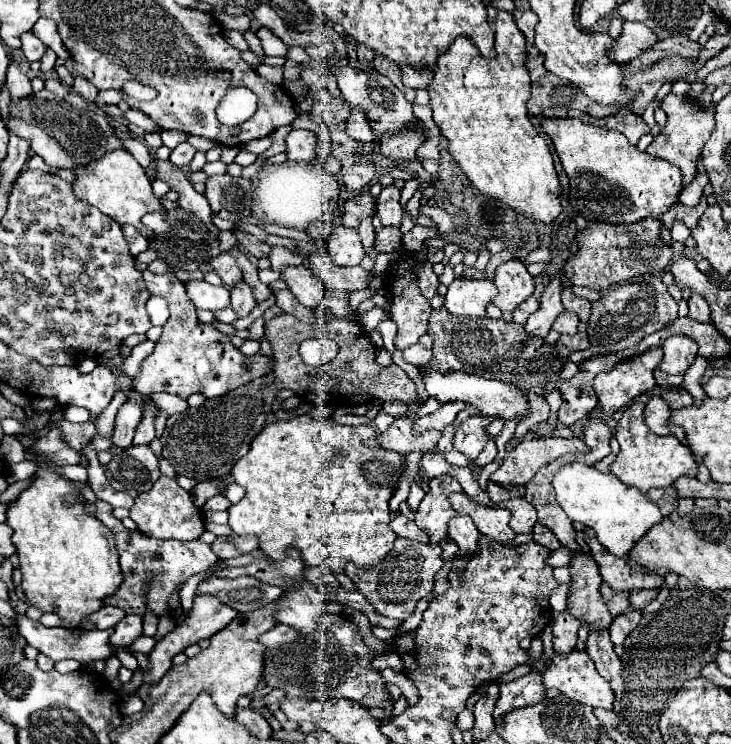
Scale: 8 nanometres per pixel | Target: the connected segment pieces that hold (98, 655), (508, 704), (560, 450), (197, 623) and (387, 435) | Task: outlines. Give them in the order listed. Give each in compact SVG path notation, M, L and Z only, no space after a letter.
M15 612L15 626L19 630L19 634L27 640L29 646L37 648L39 652L47 654L49 658L57 660L65 660L65 658L73 658L79 662L91 662L91 660L101 660L101 658L109 658L115 648L111 648L107 644L109 636L111 636L111 628L109 630L67 630L67 628L45 628L41 622L27 618L27 614Z
M527 674L521 676L513 682L503 682L499 684L499 700L495 704L495 720L499 720L505 712L521 706L531 706L537 704L545 698L545 688L541 684L541 678L537 674Z
M535 438L535 440L521 440L519 446L501 462L499 470L491 474L491 480L495 484L501 484L505 488L511 486L523 486L529 482L539 466L549 464L551 460L563 456L563 454L577 454L587 452L583 440L567 440L567 438Z
M197 594L195 596L195 602L193 602L193 610L189 612L189 616L185 618L185 622L181 622L171 634L167 634L161 642L155 644L153 652L147 656L149 662L151 662L151 668L149 672L143 672L143 682L157 682L163 678L163 674L171 668L171 658L179 652L183 652L187 646L199 642L201 638L211 638L215 632L223 630L233 618L237 616L237 610L231 610L231 606L223 604L219 598L215 598L213 594Z
M409 418L395 420L385 432L381 432L375 440L369 440L369 446L393 450L397 454L409 454L409 452L431 452L435 450L441 432L439 430L427 430L419 436L411 434L413 422Z

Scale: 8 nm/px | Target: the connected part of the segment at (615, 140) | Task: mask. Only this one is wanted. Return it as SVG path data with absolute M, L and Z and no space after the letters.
M543 118L541 128L553 140L555 152L565 168L565 174L569 176L569 204L583 218L611 224L629 224L647 216L661 218L661 214L677 202L677 196L681 192L679 168L647 152L639 152L637 146L627 144L627 138L623 138L623 134L609 128L585 124L577 118Z

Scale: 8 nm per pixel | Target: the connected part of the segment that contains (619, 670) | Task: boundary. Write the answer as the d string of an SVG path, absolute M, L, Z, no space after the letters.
M608 630L591 632L587 638L587 654L593 658L599 674L613 684L615 700L617 694L623 694L623 666L620 658L614 651Z

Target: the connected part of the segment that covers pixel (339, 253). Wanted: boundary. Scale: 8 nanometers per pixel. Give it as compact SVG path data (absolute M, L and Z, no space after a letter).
M343 224L333 226L329 236L329 254L339 266L357 266L365 254L357 230L351 230Z

